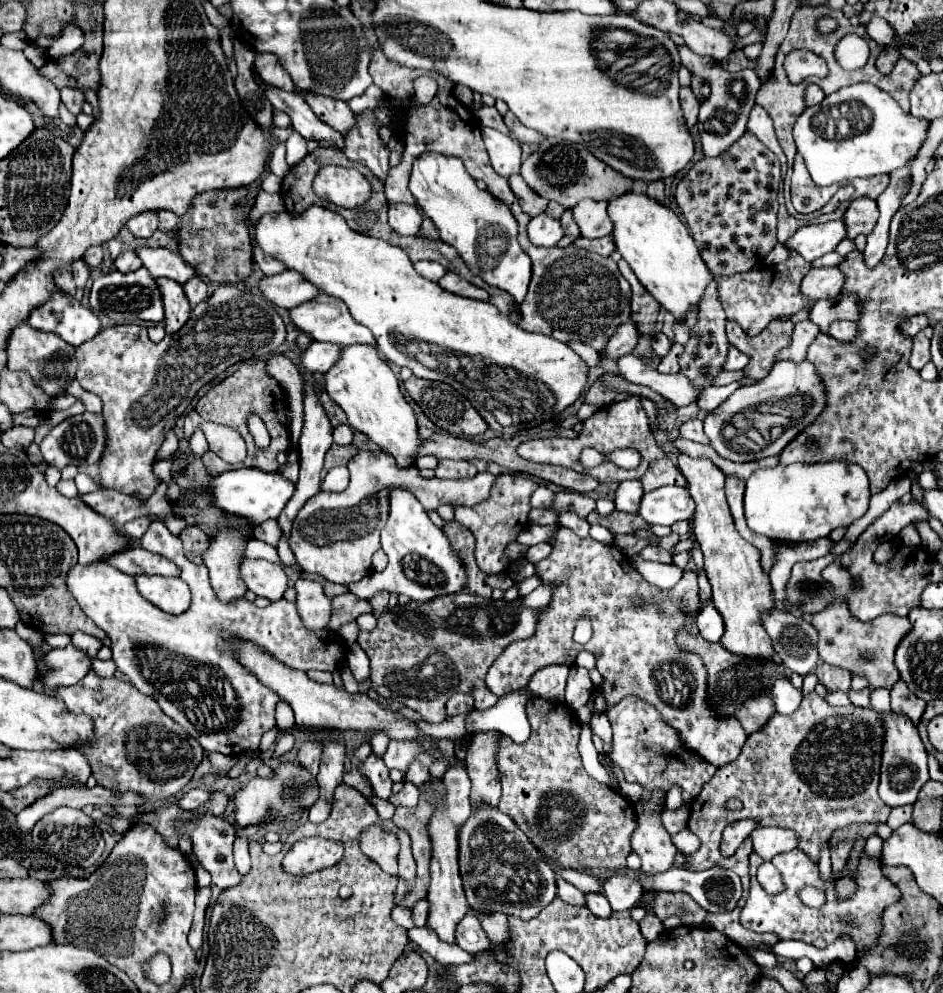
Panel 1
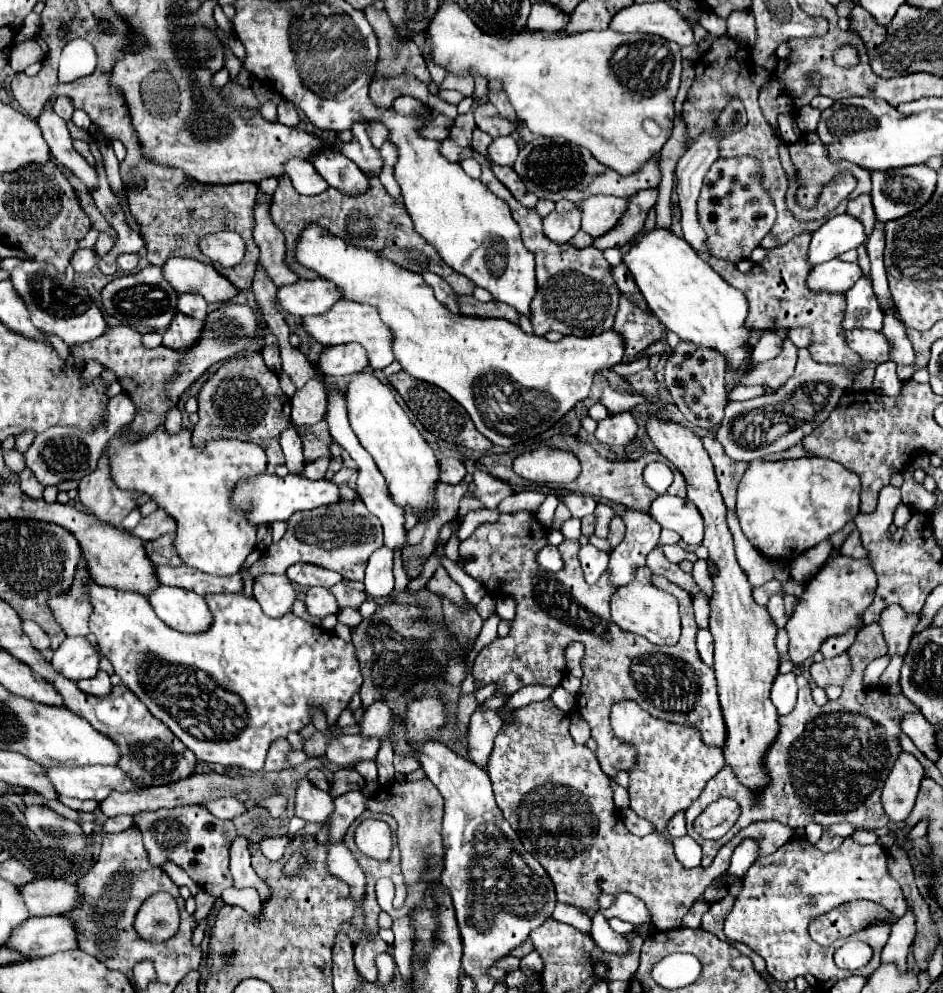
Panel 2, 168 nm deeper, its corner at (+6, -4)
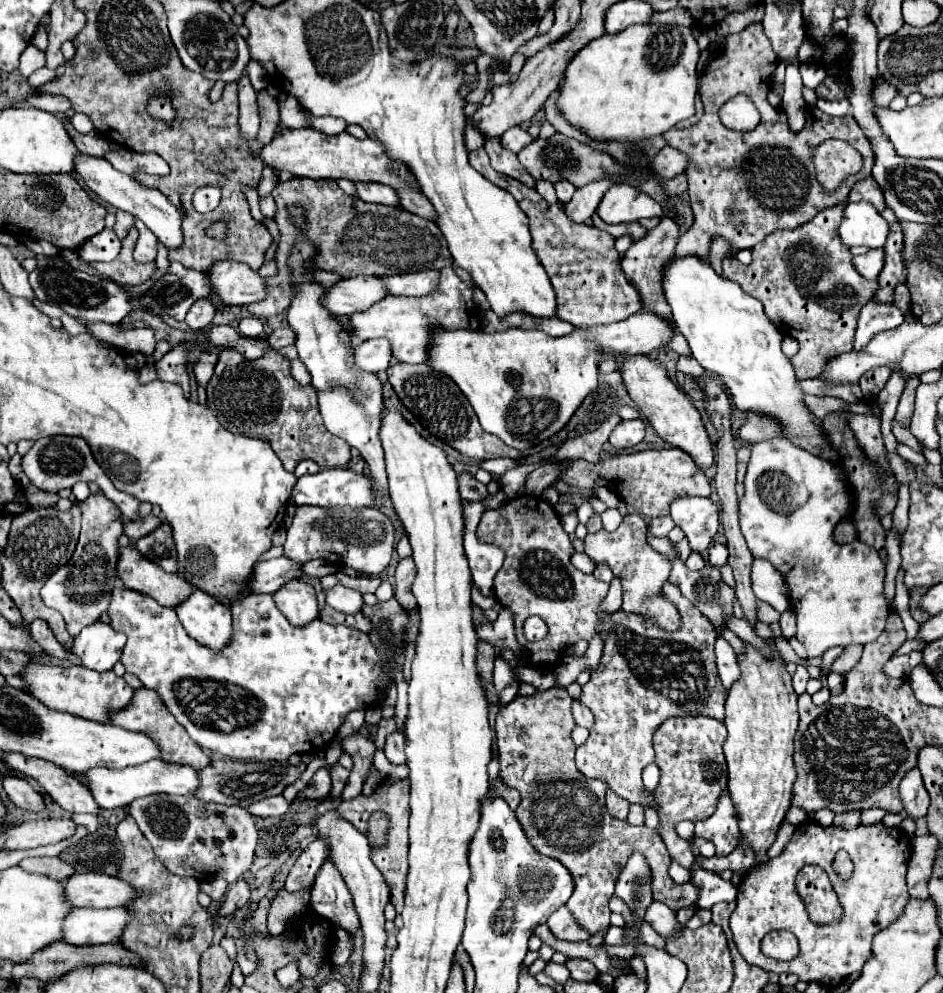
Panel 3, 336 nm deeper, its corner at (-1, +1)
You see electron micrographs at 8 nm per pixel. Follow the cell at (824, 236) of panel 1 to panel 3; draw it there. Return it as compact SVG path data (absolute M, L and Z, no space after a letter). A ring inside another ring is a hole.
M851 202L845 208L839 236L845 246L883 248L889 236L889 224L871 202Z

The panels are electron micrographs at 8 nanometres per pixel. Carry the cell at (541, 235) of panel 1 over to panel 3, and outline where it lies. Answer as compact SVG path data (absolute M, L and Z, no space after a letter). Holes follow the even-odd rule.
M599 180L599 182L591 182L583 188L577 188L573 194L573 200L567 204L567 216L573 222L585 222L587 218L591 218L591 214L597 210L599 202L603 200L603 194L613 186L615 182L607 180Z

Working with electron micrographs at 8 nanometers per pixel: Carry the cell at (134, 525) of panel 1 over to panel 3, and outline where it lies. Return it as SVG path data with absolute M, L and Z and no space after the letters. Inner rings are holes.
M49 436L49 438L41 438L37 440L31 450L21 458L21 468L25 472L25 476L31 480L33 486L37 486L43 492L59 492L61 488L73 488L77 482L85 480L85 482L97 482L99 488L103 490L103 494L121 510L121 514L125 518L139 518L137 510L139 510L139 500L131 498L129 494L123 494L119 490L115 490L115 486L111 484L111 480L103 474L103 468L95 462L87 442L83 438L71 438L71 436Z

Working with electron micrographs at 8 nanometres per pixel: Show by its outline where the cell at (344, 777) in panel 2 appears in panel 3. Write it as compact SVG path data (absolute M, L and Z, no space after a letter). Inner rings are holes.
M335 764L335 766L329 768L329 772L331 772L331 796L337 798L337 796L341 796L343 788L345 788L345 784L347 784L349 770L343 768L341 764Z

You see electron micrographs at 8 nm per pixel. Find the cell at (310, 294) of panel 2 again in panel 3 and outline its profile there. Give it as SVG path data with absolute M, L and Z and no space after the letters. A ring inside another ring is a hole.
M379 276L345 278L327 290L323 304L331 314L349 318L359 310L369 310L375 302L387 296L387 288Z

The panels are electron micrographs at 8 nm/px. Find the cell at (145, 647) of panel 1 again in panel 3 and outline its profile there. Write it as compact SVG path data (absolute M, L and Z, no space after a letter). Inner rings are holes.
M115 588L113 596L111 596L111 606L109 606L109 618L111 618L111 626L123 634L127 634L127 644L123 648L123 656L121 662L127 668L127 672L135 674L145 688L151 688L155 692L159 692L159 696L163 698L163 702L167 704L169 712L181 722L181 726L187 730L187 734L205 750L211 752L219 752L227 758L233 760L251 760L251 762L287 762L291 754L313 754L313 752L323 752L329 748L329 744L333 742L339 726L343 724L343 720L347 718L349 712L353 710L367 710L371 706L381 706L383 694L385 690L391 686L391 682L383 682L381 674L383 668L379 668L379 654L375 650L375 646L371 644L369 636L361 630L355 628L347 628L347 626L331 626L325 624L321 620L313 620L311 624L297 628L291 626L287 622L287 618L279 612L279 608L275 606L275 600L271 594L249 594L237 602L231 602L231 614L233 614L233 638L229 642L229 646L221 652L213 652L205 646L199 646L199 642L195 642L185 628L181 626L181 622L177 620L177 614L173 608L165 608L159 602L155 602L151 596L145 596L141 592L129 590L129 588Z

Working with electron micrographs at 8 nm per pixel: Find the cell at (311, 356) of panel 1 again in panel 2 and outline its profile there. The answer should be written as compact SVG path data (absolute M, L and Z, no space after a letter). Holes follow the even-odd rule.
M358 343L350 345L336 345L336 347L324 347L318 353L316 367L330 377L346 377L352 373L362 371L368 365L366 351Z

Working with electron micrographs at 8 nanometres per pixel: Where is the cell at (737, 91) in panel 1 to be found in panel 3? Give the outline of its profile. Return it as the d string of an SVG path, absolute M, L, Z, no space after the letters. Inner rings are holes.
M715 238L711 242L711 260L717 260L719 262L721 258L725 258L725 252L729 252L727 242L723 238Z

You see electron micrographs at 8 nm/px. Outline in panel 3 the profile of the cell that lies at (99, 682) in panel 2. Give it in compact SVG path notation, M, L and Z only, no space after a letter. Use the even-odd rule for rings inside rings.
M31 662L27 666L27 684L31 686L29 694L33 694L37 700L41 700L47 708L67 712L85 720L95 720L101 724L109 724L109 716L113 712L119 712L127 708L133 700L133 688L115 672L95 672L89 668L79 668L79 666L51 666L51 664L37 664Z

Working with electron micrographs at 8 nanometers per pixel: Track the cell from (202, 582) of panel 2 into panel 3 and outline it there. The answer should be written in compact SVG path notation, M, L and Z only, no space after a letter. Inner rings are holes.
M275 558L275 560L267 560L267 562L259 562L255 566L255 572L247 584L247 588L253 594L275 594L275 590L279 590L283 584L287 584L289 580L301 578L303 576L303 564L301 562L291 562L287 558Z

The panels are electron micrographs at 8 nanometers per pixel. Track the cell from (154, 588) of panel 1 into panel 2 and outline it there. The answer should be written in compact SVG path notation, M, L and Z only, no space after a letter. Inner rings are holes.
M162 585L156 587L146 599L166 625L182 633L204 631L212 621L206 601L194 591L180 591L176 587Z

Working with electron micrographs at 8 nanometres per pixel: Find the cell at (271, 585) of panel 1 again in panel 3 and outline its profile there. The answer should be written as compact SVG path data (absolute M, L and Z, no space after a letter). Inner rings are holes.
M291 580L283 590L275 592L275 604L293 626L305 626L319 616L317 596L311 584L303 580Z

